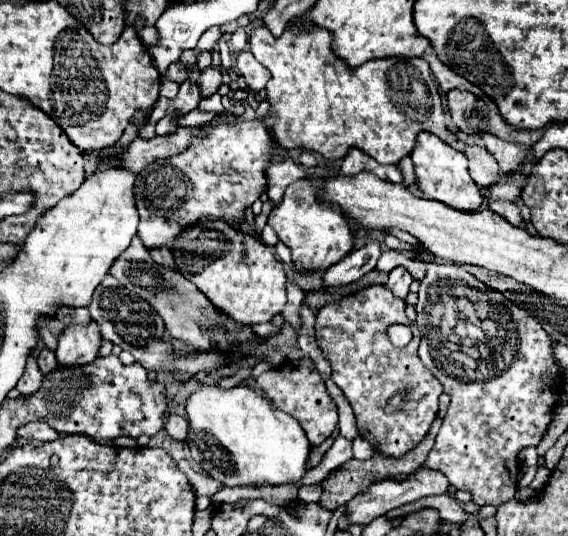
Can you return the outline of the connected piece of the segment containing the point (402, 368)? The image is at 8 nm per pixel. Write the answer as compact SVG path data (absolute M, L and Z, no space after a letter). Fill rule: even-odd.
M371 286L321 308L315 322L315 334L325 358L331 362L331 380L343 390L353 406L359 434L371 442L377 452L398 458L425 438L437 416L443 388L417 356L419 334L415 332L405 348L395 348L387 338L387 328L391 324L413 324L405 316L405 302L395 298L385 286ZM401 392L405 392L401 410L387 414L385 404Z

